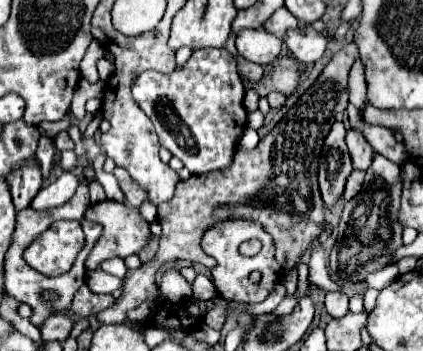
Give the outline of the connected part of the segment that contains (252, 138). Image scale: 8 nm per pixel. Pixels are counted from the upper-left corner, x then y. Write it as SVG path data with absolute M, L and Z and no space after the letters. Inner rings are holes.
M246 128L244 130L244 134L242 134L242 138L240 138L240 142L238 142L238 150L254 150L256 148L256 144L258 144L258 140L260 140L260 136L258 136L258 132L256 130L252 130L252 128Z

